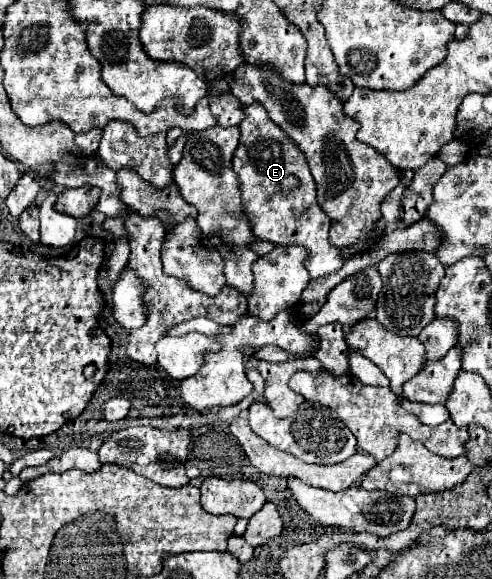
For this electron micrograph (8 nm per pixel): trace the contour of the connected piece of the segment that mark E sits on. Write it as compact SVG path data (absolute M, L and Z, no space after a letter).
M254 101L250 107L246 107L246 119L240 123L240 145L234 153L232 167L238 173L240 179L240 189L242 189L242 201L244 201L244 211L248 213L248 219L252 223L252 231L258 239L262 241L272 241L276 245L302 245L308 249L308 261L306 269L312 279L326 277L330 273L336 273L344 265L342 251L328 241L328 231L330 231L330 219L322 211L322 207L316 201L316 185L310 175L308 163L304 153L296 147L296 143L268 117L264 105Z

